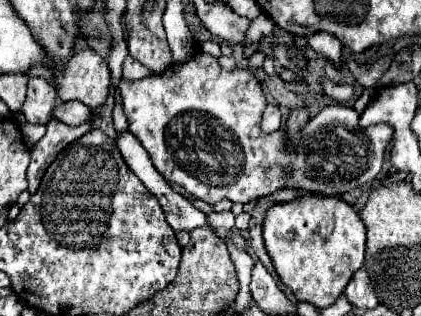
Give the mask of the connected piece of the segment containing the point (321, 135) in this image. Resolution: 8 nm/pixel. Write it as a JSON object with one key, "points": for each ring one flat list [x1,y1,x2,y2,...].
{"points":[[209,53,193,55,189,61,171,65,159,75,149,75,137,81,121,79,119,95,129,131,149,151,155,169,167,181,181,185,189,195,211,205,221,199,247,203,267,197,281,187,299,187,323,195,347,193,377,177,383,165,383,155,393,137,389,125,371,125,363,129,359,127,359,113,353,107,329,105,309,121,297,151,287,151,287,137,283,131,263,135,259,129,259,119,267,101,257,77,249,69,225,71]]}

